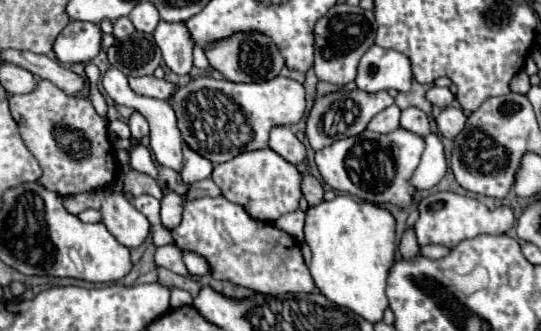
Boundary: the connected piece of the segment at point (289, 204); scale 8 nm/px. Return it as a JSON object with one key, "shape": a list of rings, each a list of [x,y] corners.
{"shape":[[[270,147],[246,151],[226,163],[216,165],[212,171],[212,181],[222,189],[222,195],[226,199],[244,205],[244,209],[252,217],[264,221],[276,221],[280,215],[296,211],[298,201],[302,197],[300,171]]]}

